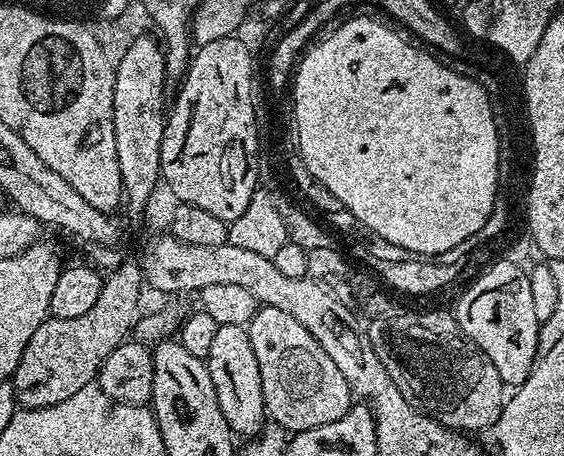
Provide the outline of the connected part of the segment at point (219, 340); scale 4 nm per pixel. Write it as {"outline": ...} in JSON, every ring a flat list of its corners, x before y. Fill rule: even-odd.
{"outline":[[221,324,212,341,207,355,207,369,217,390,217,402,222,414,234,435,251,438,262,431,266,419,264,392,261,390,261,374,257,365,257,356,249,342,248,332,244,325,229,326]]}

